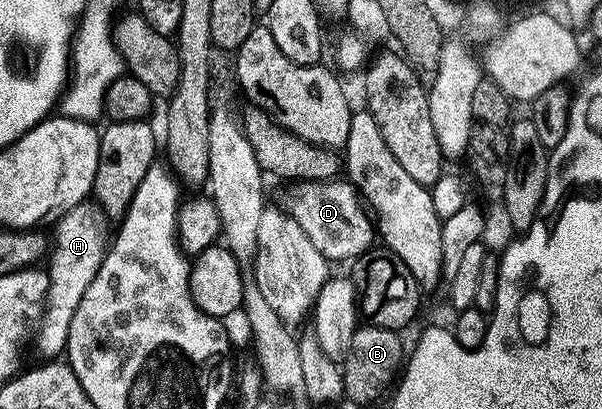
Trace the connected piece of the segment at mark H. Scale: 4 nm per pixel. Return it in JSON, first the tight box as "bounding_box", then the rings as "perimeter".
{"bounding_box":[38,202,108,358],"perimeter":[[[87,202],[76,206],[71,212],[57,221],[52,232],[52,255],[48,264],[52,269],[55,281],[62,280],[62,292],[51,291],[46,302],[46,311],[42,313],[38,332],[38,352],[42,358],[58,358],[67,351],[70,343],[70,327],[72,318],[76,318],[76,310],[80,310],[80,302],[84,294],[88,294],[88,286],[96,278],[102,263],[106,261],[108,236],[102,233],[104,213],[97,203]]]}

